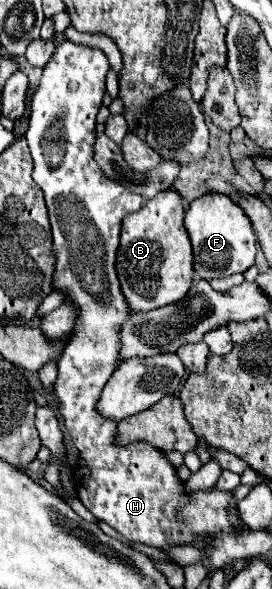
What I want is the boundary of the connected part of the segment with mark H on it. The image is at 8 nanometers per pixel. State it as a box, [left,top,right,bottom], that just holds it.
[26,40,232,548]

